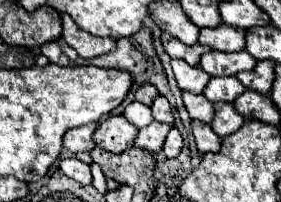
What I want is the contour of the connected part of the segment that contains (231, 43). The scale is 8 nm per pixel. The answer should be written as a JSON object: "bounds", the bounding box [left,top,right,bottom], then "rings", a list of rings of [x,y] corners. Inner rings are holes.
{"bounds":[199,24,245,52],"rings":[[[219,24],[217,28],[201,28],[199,44],[207,44],[221,52],[239,52],[245,50],[245,30],[241,32],[241,28],[233,28],[229,24]]]}

